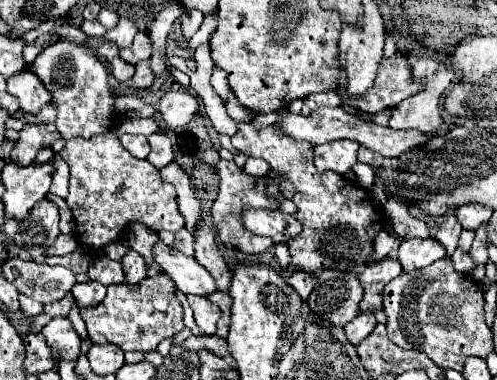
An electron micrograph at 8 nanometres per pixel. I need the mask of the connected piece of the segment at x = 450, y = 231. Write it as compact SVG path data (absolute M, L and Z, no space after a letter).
M455 209L447 215L447 219L443 221L443 225L437 229L435 239L447 249L447 257L453 255L453 251L457 249L457 241L459 241L459 233L461 233L461 223L455 219Z

